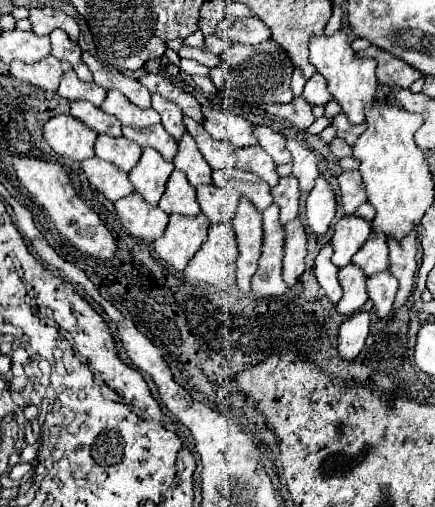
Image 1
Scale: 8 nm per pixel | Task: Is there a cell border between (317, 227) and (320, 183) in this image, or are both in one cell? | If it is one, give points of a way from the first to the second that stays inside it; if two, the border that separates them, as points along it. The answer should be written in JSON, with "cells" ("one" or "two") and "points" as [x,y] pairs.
{"cells":"one","points":[[320,205]]}

